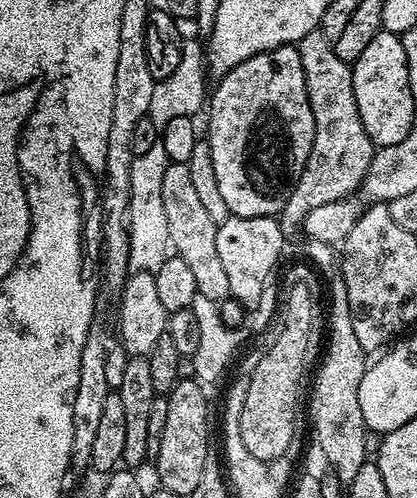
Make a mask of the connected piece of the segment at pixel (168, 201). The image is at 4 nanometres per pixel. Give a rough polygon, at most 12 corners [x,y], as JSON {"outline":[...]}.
{"outline":[[168,164],[161,200],[170,248],[199,296],[231,297],[219,226],[187,164]]}

